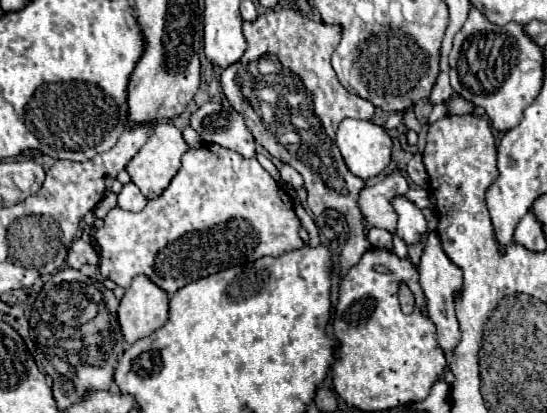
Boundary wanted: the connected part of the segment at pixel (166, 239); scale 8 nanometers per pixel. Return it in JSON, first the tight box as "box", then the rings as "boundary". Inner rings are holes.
{"box":[95,144,303,294],"boundary":[[[209,144],[187,150],[183,166],[169,188],[159,198],[149,200],[139,214],[115,206],[105,216],[103,226],[95,230],[95,242],[101,252],[99,272],[103,278],[109,278],[123,288],[127,288],[137,274],[145,274],[165,292],[175,294],[189,282],[211,276],[229,266],[241,266],[263,256],[277,256],[301,248],[303,240],[299,238],[299,228],[301,222],[289,196],[257,162],[257,158],[245,158],[239,152]]]}

